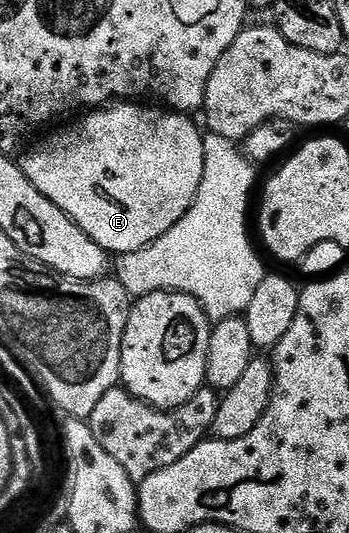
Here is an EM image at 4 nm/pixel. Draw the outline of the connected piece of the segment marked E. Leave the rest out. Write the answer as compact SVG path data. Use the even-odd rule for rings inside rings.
M117 101L112 105L90 110L78 119L81 119L78 123L73 123L70 127L65 127L62 131L47 136L38 147L33 147L26 153L25 159L20 160L22 169L27 173L27 181L31 181L31 185L35 185L35 189L39 189L39 193L43 193L47 201L59 205L59 209L63 209L63 213L67 213L67 217L71 217L71 221L75 221L75 225L79 225L79 229L83 229L83 233L87 233L87 237L91 237L91 241L95 241L95 245L99 245L104 251L119 256L149 247L159 237L163 237L163 233L167 233L171 225L180 221L187 213L187 209L191 209L199 193L199 181L203 181L203 161L205 160L203 149L205 135L202 128L200 126L197 128L189 120L192 118L188 114L172 109L158 109L153 105L142 105L137 101Z

